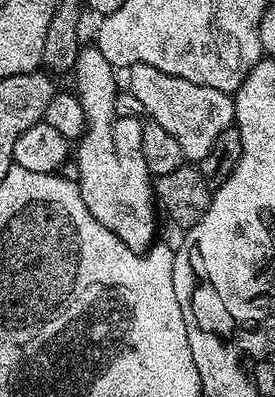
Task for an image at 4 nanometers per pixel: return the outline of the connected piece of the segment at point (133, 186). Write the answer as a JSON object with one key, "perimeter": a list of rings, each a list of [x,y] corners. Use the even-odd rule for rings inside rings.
{"perimeter":[[[91,44],[89,48],[80,49],[79,59],[73,71],[75,86],[73,93],[79,98],[84,112],[86,130],[78,139],[79,151],[74,151],[73,161],[79,166],[79,191],[85,200],[85,208],[93,212],[93,216],[104,226],[109,228],[129,248],[143,252],[156,241],[155,210],[157,214],[157,199],[153,189],[153,175],[147,170],[143,152],[143,125],[140,119],[120,116],[115,104],[115,74],[116,67],[101,56],[99,47]]]}

